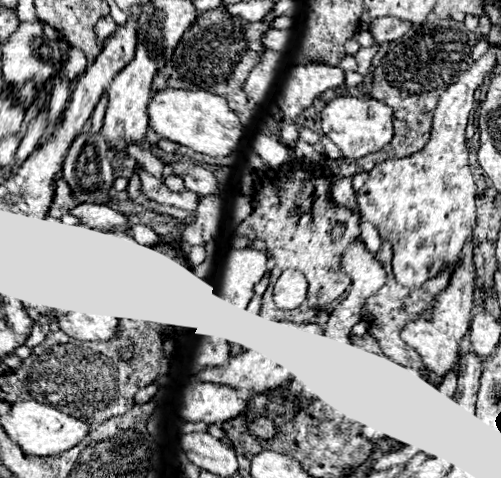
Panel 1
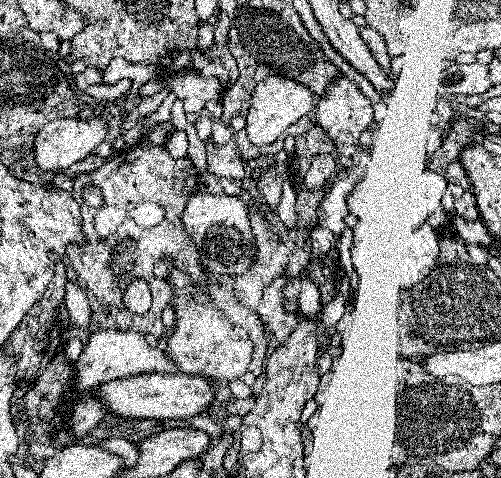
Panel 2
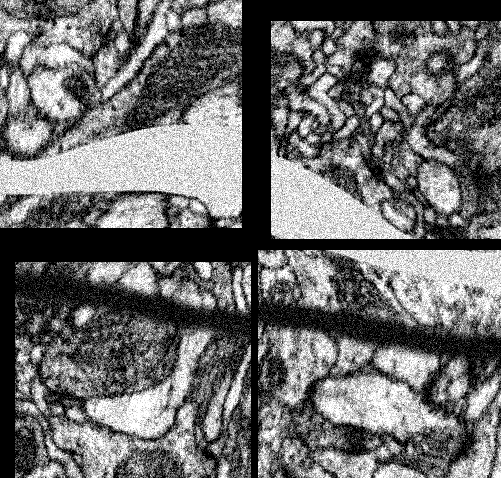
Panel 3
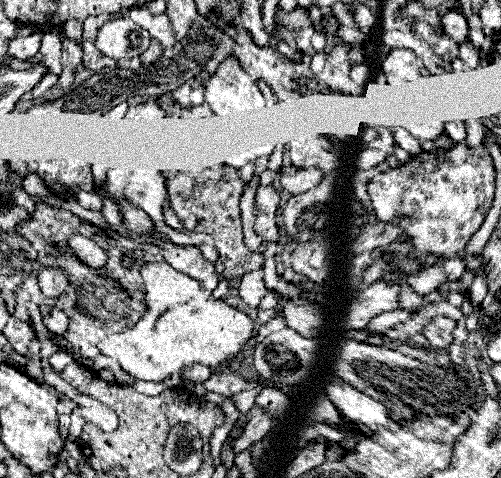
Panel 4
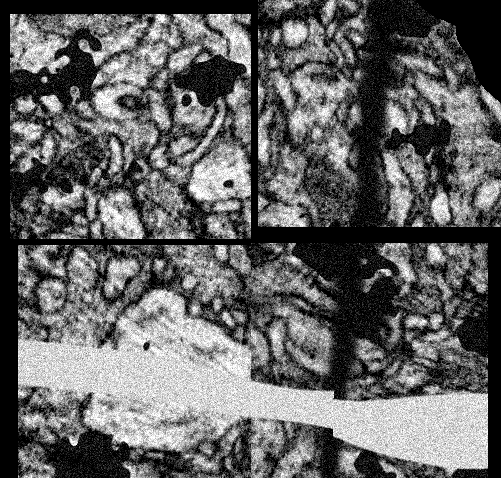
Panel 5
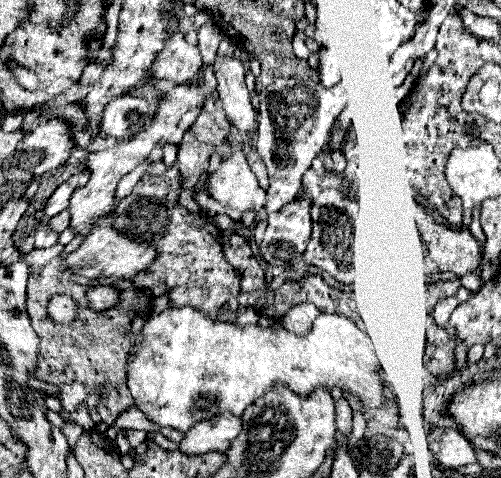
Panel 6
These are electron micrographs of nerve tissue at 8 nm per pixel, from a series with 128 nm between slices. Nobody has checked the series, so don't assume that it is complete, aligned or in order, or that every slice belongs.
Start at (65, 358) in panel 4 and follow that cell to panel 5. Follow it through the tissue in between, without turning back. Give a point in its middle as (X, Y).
(45, 437)

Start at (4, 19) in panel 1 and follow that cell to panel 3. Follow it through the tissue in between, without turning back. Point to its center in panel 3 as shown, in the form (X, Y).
(18, 94)

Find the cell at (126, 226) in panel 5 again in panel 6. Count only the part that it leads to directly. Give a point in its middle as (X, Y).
(103, 257)

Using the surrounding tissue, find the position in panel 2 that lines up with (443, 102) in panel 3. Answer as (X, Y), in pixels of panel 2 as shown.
(77, 67)

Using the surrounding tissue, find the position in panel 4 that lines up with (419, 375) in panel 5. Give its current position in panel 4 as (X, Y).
(475, 329)

